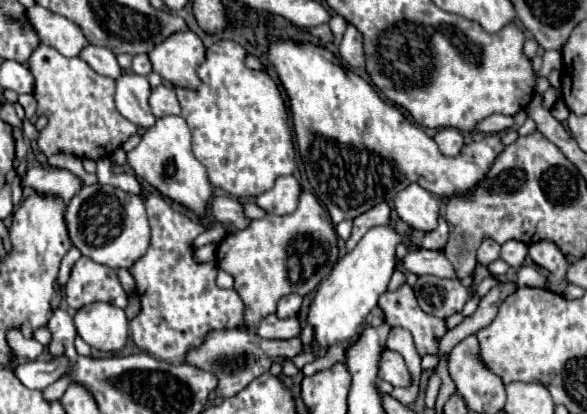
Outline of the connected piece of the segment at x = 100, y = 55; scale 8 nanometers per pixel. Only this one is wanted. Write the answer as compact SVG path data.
M86 46L80 54L82 60L86 60L90 64L92 70L96 70L102 76L110 76L116 78L116 74L132 74L132 70L122 70L120 64L116 62L116 56L112 50L108 48L100 48L100 46Z

